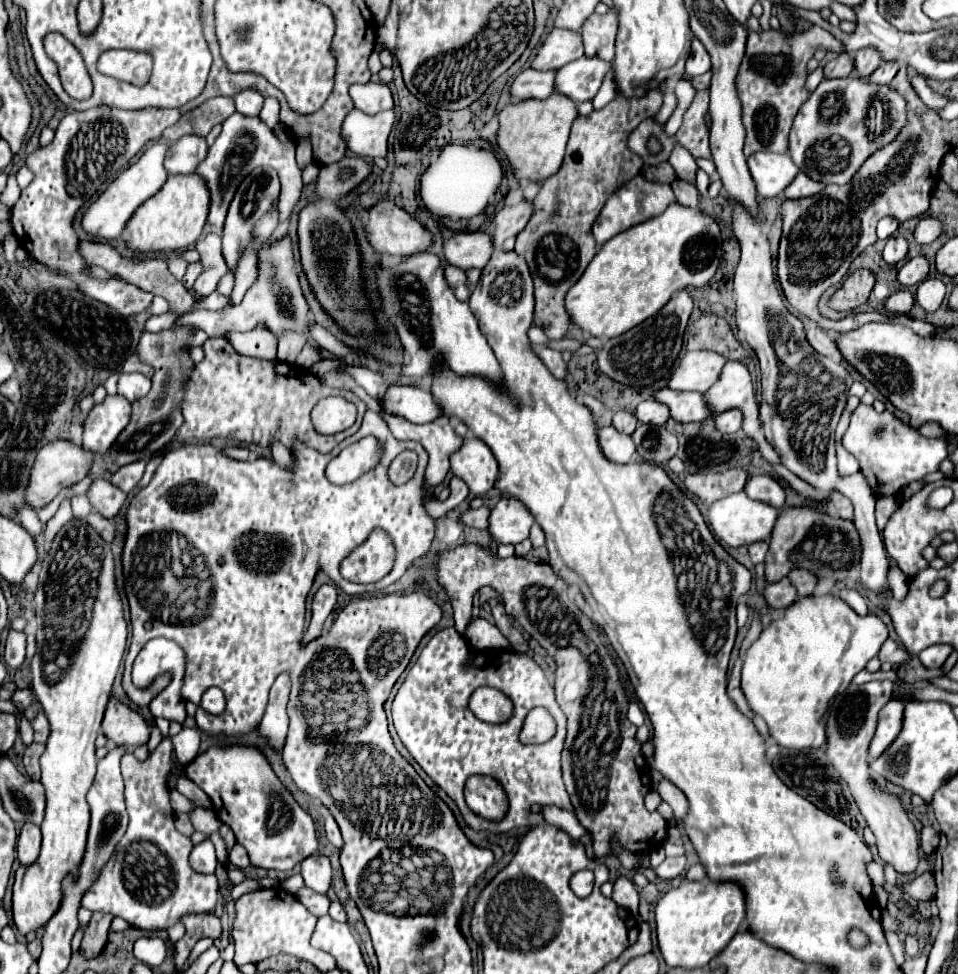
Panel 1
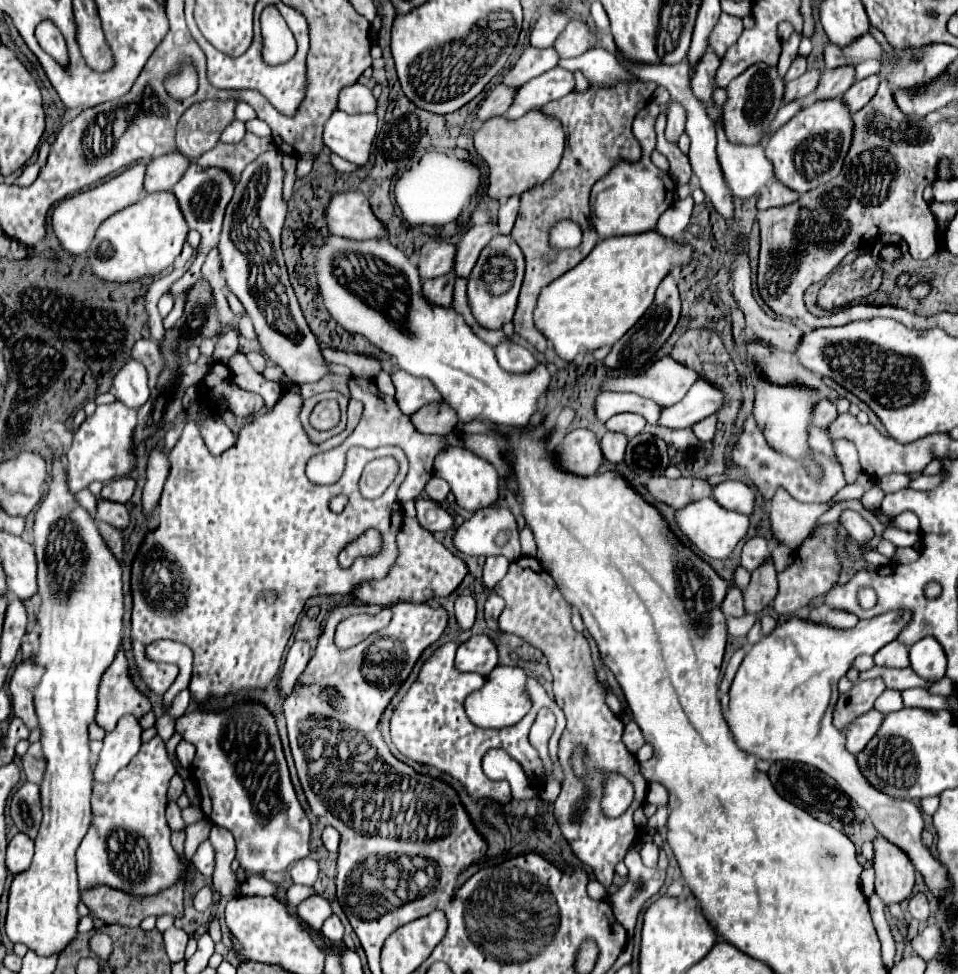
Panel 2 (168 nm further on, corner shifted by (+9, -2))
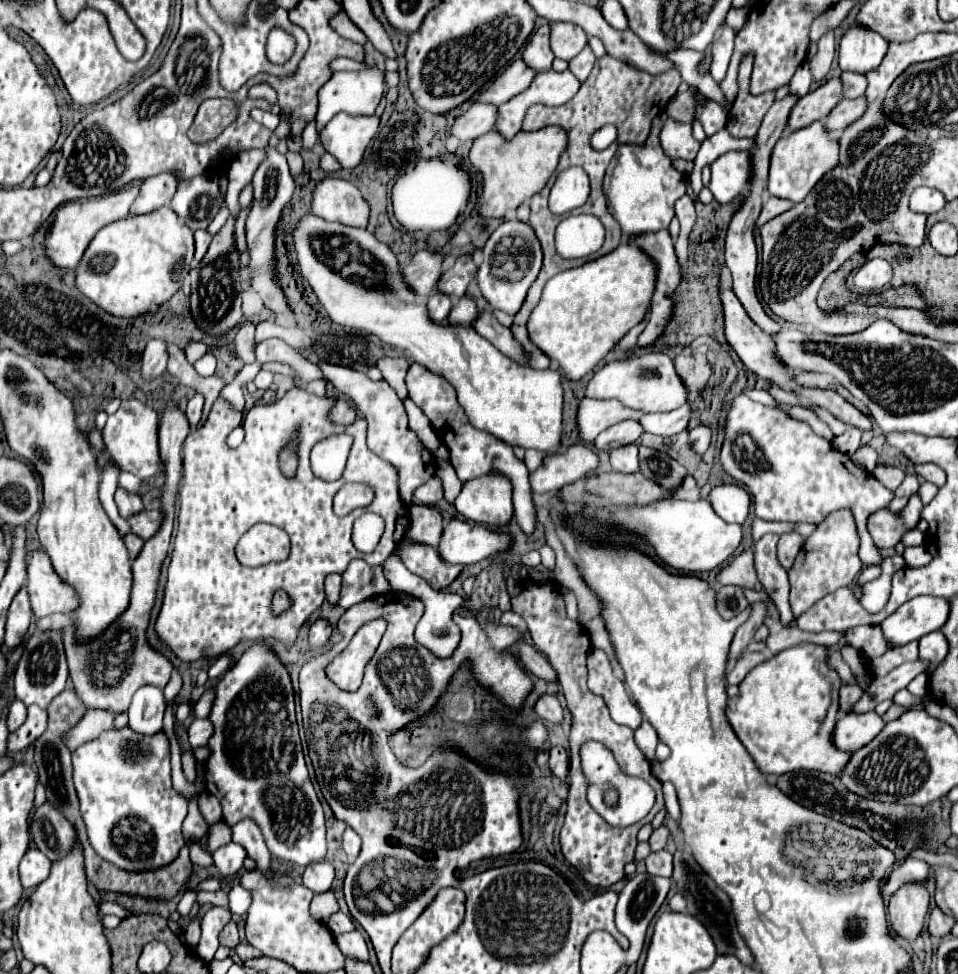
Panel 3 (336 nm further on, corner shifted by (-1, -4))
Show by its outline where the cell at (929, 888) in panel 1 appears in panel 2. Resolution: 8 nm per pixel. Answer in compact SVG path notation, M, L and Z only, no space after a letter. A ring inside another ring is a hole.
M922 892L914 894L914 896L910 898L910 902L908 902L908 912L910 912L912 918L916 918L916 920L920 920L920 922L928 920L928 918L930 918L930 906L928 906L926 894L922 894Z

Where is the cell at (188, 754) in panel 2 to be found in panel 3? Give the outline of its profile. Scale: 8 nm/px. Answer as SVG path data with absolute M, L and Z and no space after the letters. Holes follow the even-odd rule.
M196 718L188 730L188 736L190 736L190 744L192 748L198 748L198 746L206 746L210 736L214 732L214 726L208 718Z

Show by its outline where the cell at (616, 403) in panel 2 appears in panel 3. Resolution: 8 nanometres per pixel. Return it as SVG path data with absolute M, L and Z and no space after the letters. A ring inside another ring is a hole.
M584 398L578 406L576 426L578 426L580 440L584 444L590 444L608 426L622 422L622 420L638 420L640 416L642 416L642 412L630 410L630 408L622 406L618 400Z

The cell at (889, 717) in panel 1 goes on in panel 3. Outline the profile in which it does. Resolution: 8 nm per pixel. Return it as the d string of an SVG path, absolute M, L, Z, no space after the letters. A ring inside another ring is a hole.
M848 712L842 718L838 718L832 744L844 752L854 752L868 744L878 732L884 728L884 720L876 712Z

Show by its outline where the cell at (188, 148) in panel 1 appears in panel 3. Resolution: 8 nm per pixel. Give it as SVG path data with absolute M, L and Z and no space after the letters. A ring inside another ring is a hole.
M170 172L156 174L156 176L144 180L140 184L140 194L130 208L130 214L132 216L148 214L148 212L154 212L162 206L168 206L174 192L176 192L176 186L178 186L178 178Z

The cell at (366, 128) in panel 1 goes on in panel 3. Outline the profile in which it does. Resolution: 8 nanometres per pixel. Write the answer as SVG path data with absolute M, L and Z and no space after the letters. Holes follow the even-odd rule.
M340 112L322 128L320 144L340 162L342 168L354 168L360 164L368 142L378 130L378 124L378 116L352 116Z

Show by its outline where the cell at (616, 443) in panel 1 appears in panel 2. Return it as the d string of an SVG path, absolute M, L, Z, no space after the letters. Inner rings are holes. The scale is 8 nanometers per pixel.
M586 428L572 430L556 446L556 454L560 468L582 476L596 474L604 462L604 454L600 450L596 434Z

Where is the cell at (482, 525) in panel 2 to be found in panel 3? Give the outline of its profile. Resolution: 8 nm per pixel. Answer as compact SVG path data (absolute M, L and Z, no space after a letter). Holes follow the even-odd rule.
M452 518L442 532L438 552L448 564L474 564L508 550L510 536L488 530L486 526Z

